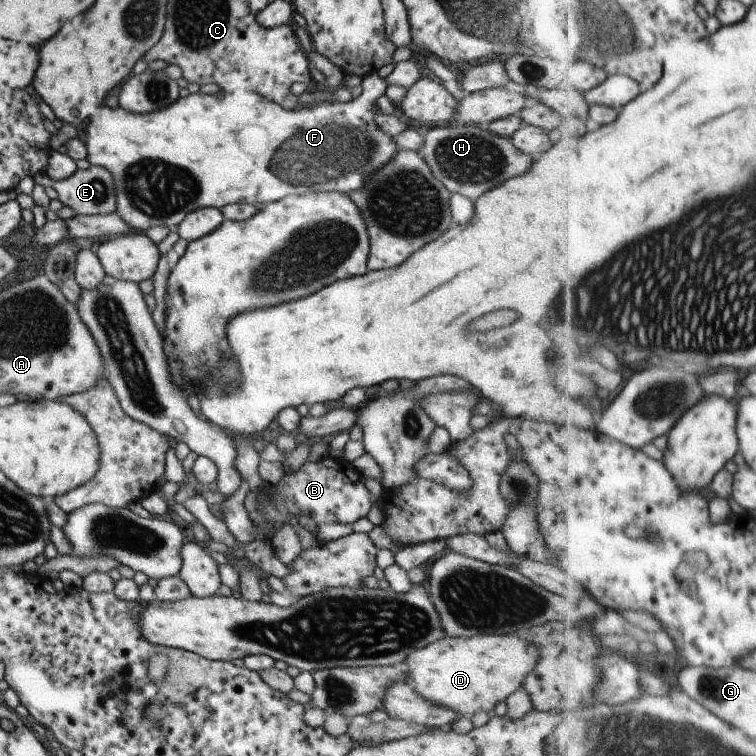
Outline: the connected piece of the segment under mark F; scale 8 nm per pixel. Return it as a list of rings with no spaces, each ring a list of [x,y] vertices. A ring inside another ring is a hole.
[[[376,73],[366,74],[362,77],[360,83],[362,93],[358,98],[349,99],[346,103],[323,103],[313,106],[313,108],[295,108],[285,110],[277,106],[274,102],[268,101],[258,94],[251,94],[247,90],[235,90],[231,94],[219,92],[215,95],[206,95],[203,93],[188,93],[185,97],[177,97],[175,102],[168,104],[165,108],[151,112],[134,113],[127,112],[123,108],[107,108],[107,106],[97,106],[93,114],[87,118],[84,126],[79,128],[79,139],[86,148],[87,162],[90,165],[101,167],[107,170],[112,178],[114,187],[114,197],[116,205],[114,213],[123,221],[132,231],[147,230],[155,225],[165,225],[168,230],[175,230],[176,226],[183,220],[183,217],[192,210],[201,207],[215,207],[220,209],[222,206],[233,203],[266,204],[268,202],[279,200],[285,195],[304,195],[307,193],[318,193],[319,191],[338,191],[347,194],[353,189],[358,189],[363,181],[374,173],[378,166],[386,163],[397,149],[388,134],[381,132],[379,126],[372,119],[375,116],[375,99],[384,94],[387,88],[384,78],[380,78]]]

